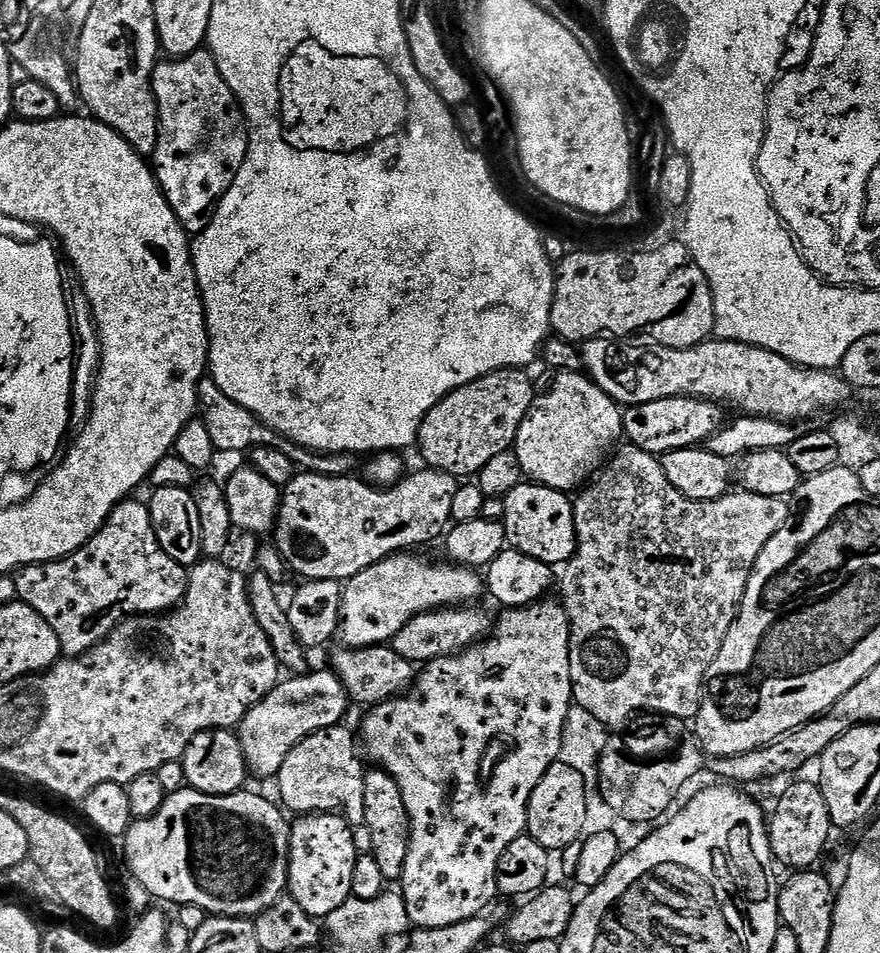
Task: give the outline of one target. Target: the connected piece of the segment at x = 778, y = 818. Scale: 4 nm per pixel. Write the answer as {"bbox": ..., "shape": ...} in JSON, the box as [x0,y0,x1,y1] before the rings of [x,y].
{"bbox":[767,780,834,870],"shape":[[[800,780],[792,784],[776,800],[776,809],[767,821],[768,841],[775,863],[785,864],[788,870],[812,870],[817,867],[820,855],[828,844],[828,835],[834,832],[826,798],[822,798],[819,783]]]}

